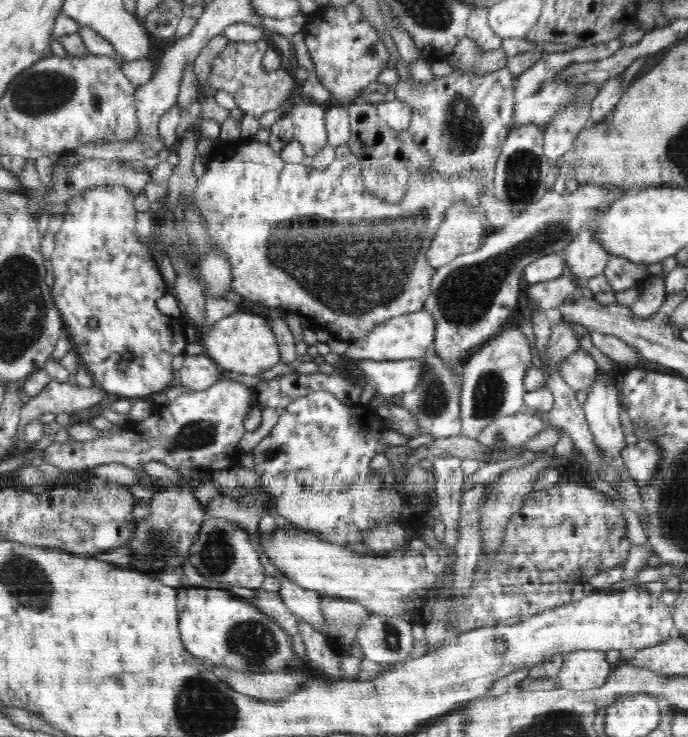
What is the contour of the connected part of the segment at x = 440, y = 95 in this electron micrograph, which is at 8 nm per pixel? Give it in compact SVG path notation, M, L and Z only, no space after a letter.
M454 69L448 76L434 78L428 84L419 82L411 76L410 79L400 81L392 87L395 98L412 107L407 131L412 135L416 144L420 146L420 149L428 157L432 157L432 170L436 174L449 178L452 175L460 174L460 172L477 170L477 172L485 174L487 184L491 187L502 143L506 134L512 129L515 78L516 76L507 71L476 75L474 71L464 73L460 69Z

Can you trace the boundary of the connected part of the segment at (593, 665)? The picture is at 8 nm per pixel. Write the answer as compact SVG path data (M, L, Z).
M574 650L562 653L562 657L564 664L556 678L558 686L566 690L600 688L613 670L600 650Z

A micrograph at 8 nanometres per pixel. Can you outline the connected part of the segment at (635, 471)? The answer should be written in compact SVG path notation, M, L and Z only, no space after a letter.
M640 438L622 450L623 466L638 487L651 486L661 462L661 449L651 438Z

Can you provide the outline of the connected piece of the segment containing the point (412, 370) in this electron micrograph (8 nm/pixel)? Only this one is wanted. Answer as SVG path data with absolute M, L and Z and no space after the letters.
M422 358L406 360L358 360L356 362L368 380L373 380L380 396L395 398L411 392L422 376Z

